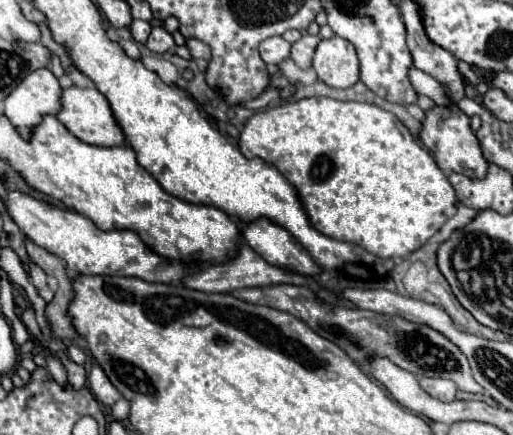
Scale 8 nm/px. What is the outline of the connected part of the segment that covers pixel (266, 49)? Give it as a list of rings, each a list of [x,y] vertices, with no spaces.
[[[269,37],[259,45],[259,55],[265,63],[277,65],[289,57],[289,49],[291,45],[283,37]]]

